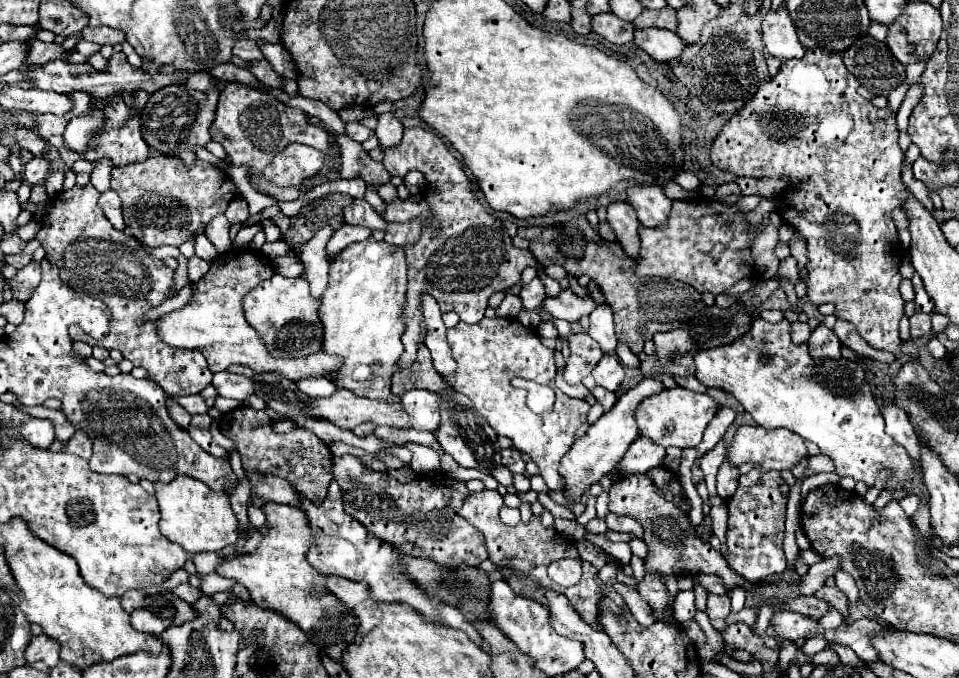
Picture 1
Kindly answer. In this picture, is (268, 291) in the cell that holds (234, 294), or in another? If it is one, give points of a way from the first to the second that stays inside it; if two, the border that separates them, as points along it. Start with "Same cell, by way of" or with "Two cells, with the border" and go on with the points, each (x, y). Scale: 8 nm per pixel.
Two cells, with the border (275, 274), (269, 281), (264, 281), (255, 289), (252, 289), (246, 295), (243, 302), (246, 321), (255, 331), (258, 331), (260, 337), (268, 346)

